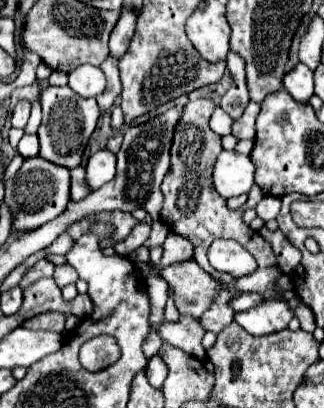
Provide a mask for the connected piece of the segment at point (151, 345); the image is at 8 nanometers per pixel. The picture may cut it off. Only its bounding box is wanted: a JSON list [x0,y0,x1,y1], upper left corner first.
[142,331,162,359]

